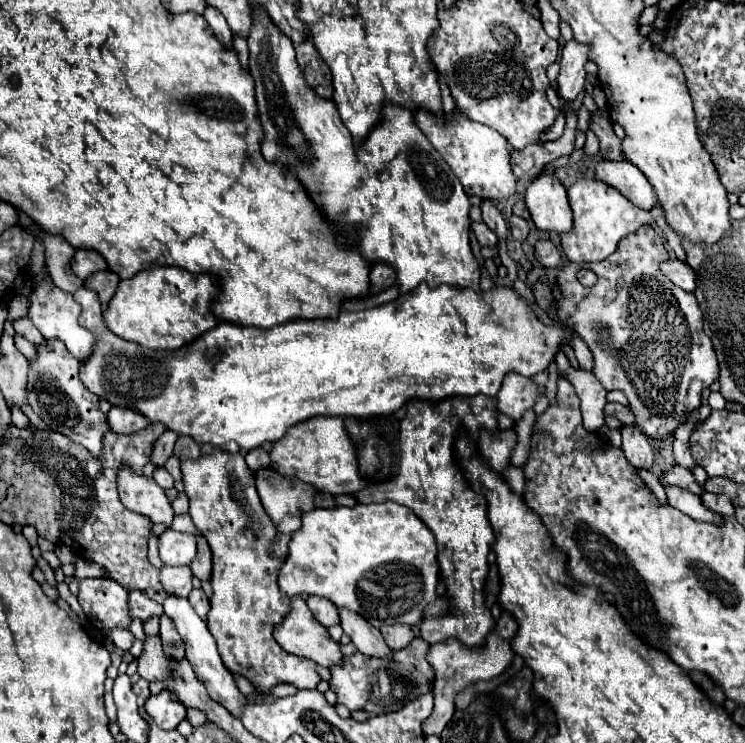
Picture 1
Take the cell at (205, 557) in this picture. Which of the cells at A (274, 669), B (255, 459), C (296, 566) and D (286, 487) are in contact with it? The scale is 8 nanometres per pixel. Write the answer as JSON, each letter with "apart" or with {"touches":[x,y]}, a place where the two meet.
{"A":{"touches":[211,555]},"B":"apart","C":"apart","D":"apart"}

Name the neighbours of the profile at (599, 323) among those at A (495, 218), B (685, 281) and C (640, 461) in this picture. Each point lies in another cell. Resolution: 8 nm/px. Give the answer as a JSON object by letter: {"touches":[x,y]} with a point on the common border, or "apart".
{"A":"apart","B":{"touches":[670,280]},"C":{"touches":[643,433]}}

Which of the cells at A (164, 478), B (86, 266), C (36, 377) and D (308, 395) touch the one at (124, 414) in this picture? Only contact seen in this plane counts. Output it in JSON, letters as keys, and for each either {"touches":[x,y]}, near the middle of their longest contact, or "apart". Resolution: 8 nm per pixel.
{"A":"apart","B":"apart","C":{"touches":[108,422]},"D":{"touches":[133,408]}}

